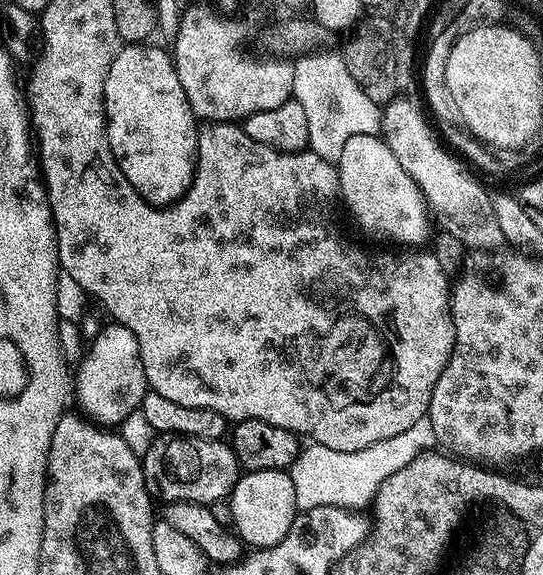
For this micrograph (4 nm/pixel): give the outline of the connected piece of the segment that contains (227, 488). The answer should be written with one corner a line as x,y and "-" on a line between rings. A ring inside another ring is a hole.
174,436
169,439
166,447
161,446
161,441
155,440
148,448
146,454
141,455
140,461
142,471
146,477
147,487
155,488
167,499
167,503
175,502
201,502
209,504
229,499
231,490
240,477
238,458
234,454
234,447
222,440
212,438
188,438
185,436

